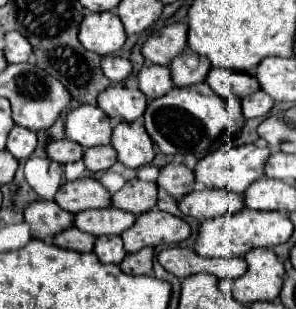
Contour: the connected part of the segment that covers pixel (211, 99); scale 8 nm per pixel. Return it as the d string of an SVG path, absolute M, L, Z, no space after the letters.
M205 82L185 86L185 88L175 86L165 96L149 100L143 120L145 120L145 128L151 136L151 140L157 144L157 148L163 154L173 154L173 146L175 146L183 154L203 156L203 154L211 152L213 144L219 140L219 136L223 132L235 130L239 134L243 128L243 122L237 124L231 118L231 112L227 110L225 100L221 96L217 96Z

